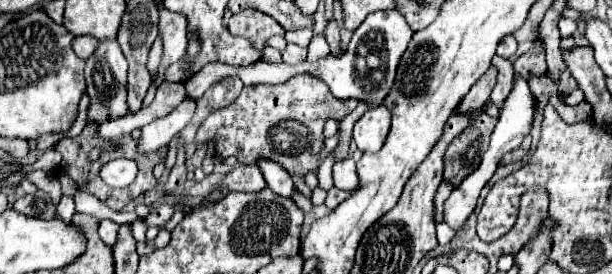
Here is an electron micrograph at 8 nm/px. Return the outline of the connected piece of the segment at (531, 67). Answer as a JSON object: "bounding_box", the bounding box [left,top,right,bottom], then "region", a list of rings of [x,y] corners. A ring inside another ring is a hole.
{"bounding_box":[513,47,547,79],"region":[[[531,47],[527,53],[523,53],[521,57],[515,59],[513,63],[515,69],[515,79],[523,77],[523,79],[531,79],[531,77],[541,77],[547,73],[547,65],[545,65],[545,53],[541,49]]]}

